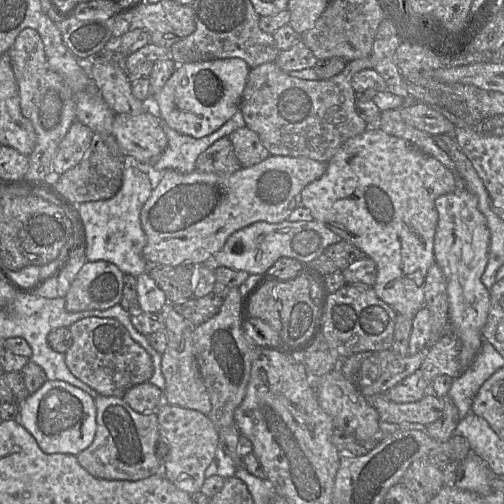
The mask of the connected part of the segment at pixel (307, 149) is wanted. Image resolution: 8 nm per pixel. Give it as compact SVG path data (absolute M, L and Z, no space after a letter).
M368 56L349 61L341 73L330 79L317 81L290 76L276 62L250 69L240 102L245 125L258 134L270 155L328 162L347 140L369 129L356 111L351 81L359 71L371 68Z

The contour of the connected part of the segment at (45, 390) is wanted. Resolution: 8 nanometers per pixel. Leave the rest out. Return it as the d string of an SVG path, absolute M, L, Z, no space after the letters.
M47 380L36 392L20 403L19 422L47 454L78 455L94 441L97 431L95 399L82 389L62 380Z

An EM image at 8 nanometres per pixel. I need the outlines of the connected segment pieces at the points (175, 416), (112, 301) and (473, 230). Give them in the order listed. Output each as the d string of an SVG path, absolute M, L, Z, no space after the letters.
M163 403L155 411L160 438L168 442L169 453L162 474L179 489L192 495L199 492L205 481L205 471L213 461L219 446L219 432L199 411Z
M86 262L64 297L66 310L75 313L120 305L123 288L124 274L115 264Z
M465 187L441 195L435 200L438 224L434 237L435 262L447 282L449 299L449 332L461 342L459 364L463 370L474 361L483 344L482 330L490 309L489 290L481 281L488 263L490 231L485 216L478 208L476 196Z

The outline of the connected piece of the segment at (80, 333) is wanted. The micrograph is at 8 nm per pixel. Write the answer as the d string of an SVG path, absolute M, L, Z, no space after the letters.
M88 317L73 323L68 329L73 343L65 353L66 365L76 378L90 386L99 395L123 398L133 386L149 382L154 373L152 357L131 338L127 329L116 319Z

